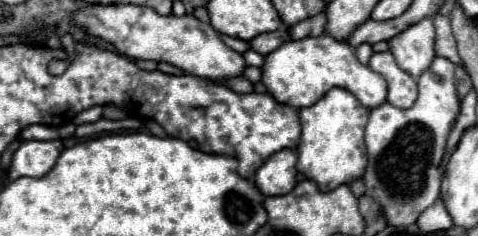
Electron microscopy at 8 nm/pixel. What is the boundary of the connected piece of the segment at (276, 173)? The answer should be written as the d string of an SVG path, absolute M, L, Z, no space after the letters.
M282 149L272 155L258 171L256 185L264 195L286 195L296 185L296 151Z

